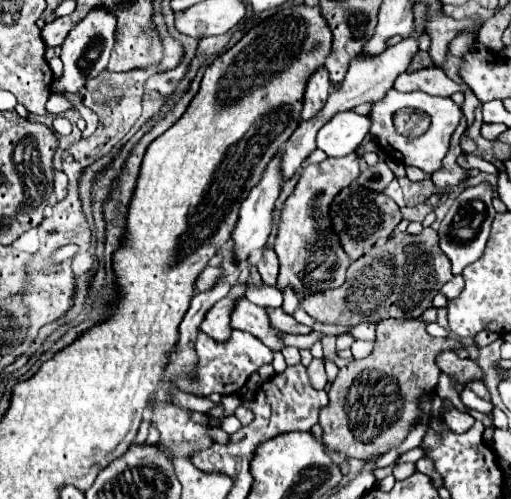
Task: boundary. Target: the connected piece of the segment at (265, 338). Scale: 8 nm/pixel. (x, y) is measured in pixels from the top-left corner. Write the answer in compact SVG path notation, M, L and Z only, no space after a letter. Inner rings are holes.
M240 298L236 306L230 312L230 324L232 328L250 332L252 336L260 338L270 350L282 350L282 341L280 340L280 331L274 330L270 326L270 320L264 312L264 308L252 304L246 298Z

